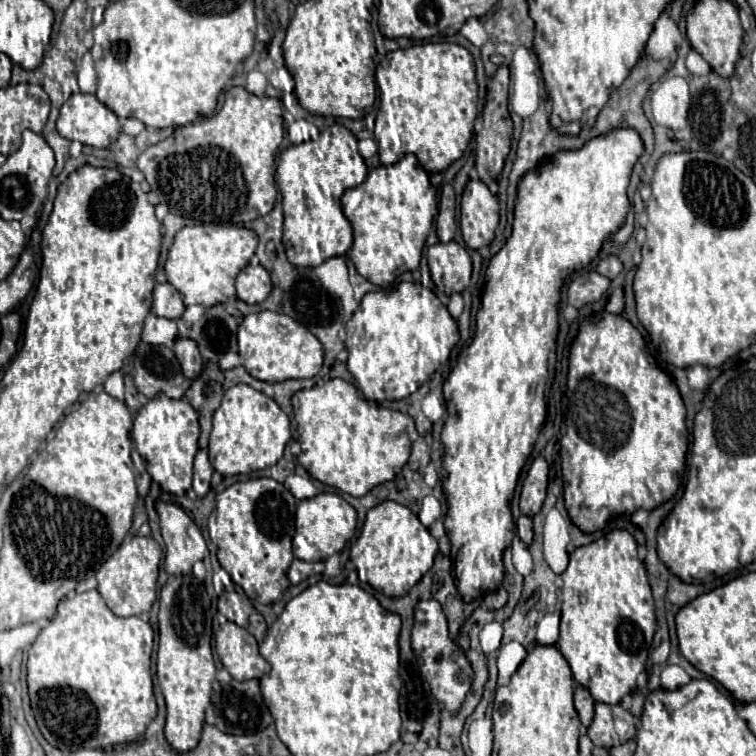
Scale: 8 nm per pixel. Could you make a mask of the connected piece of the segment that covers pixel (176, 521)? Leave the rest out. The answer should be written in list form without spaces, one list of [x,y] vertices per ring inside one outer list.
[[[157,499],[159,527],[165,541],[165,571],[169,575],[191,573],[195,561],[209,551],[197,523],[175,503]]]

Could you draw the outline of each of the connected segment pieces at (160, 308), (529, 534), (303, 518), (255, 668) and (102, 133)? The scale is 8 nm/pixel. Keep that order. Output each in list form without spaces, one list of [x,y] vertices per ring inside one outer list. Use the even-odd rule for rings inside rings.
[[[157,283],[153,289],[151,313],[165,319],[179,319],[185,311],[185,303],[181,295],[169,283]]]
[[[521,515],[521,517],[517,519],[517,535],[519,535],[519,539],[521,539],[523,543],[531,545],[531,541],[533,541],[533,523],[531,523],[531,517]]]
[[[321,493],[311,499],[299,501],[293,536],[295,558],[305,561],[325,561],[333,553],[339,553],[345,547],[345,543],[355,535],[355,523],[357,523],[355,509],[337,493]]]
[[[231,621],[215,633],[215,649],[223,667],[235,681],[261,679],[271,671],[271,665],[261,657],[255,637]]]
[[[77,93],[63,103],[57,119],[57,131],[69,141],[105,149],[119,137],[121,125],[117,115],[103,107],[95,95]]]

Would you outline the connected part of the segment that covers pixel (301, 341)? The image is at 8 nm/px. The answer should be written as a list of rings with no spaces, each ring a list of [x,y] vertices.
[[[257,311],[247,315],[237,329],[237,339],[238,351],[225,353],[219,361],[219,367],[223,371],[243,366],[255,379],[277,383],[287,379],[313,377],[323,365],[323,345],[319,343],[319,339],[301,323],[283,313]]]

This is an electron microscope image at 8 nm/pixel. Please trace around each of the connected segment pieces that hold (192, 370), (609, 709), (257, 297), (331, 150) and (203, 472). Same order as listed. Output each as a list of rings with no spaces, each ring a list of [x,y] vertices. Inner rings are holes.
[[[177,337],[173,343],[173,351],[183,367],[183,375],[187,375],[187,379],[193,379],[195,375],[199,375],[201,367],[203,367],[203,359],[197,347],[197,341],[189,339],[189,337]]]
[[[595,703],[595,717],[593,717],[591,725],[587,727],[587,737],[593,741],[593,745],[611,749],[619,743],[625,743],[627,739],[631,739],[635,735],[635,721],[637,719],[627,709],[623,709],[621,703],[617,703],[617,705]],[[615,719],[623,719],[629,725],[623,739],[615,731]]]
[[[247,265],[235,281],[237,297],[247,303],[263,303],[273,289],[271,275],[263,265]]]
[[[339,123],[323,129],[317,139],[299,143],[299,145],[291,145],[279,155],[275,181],[283,195],[283,213],[285,213],[283,245],[287,249],[289,261],[295,267],[315,267],[315,265],[323,263],[323,259],[347,253],[347,249],[353,243],[353,231],[351,231],[351,223],[347,221],[347,217],[341,211],[339,199],[345,189],[363,183],[365,177],[367,177],[367,167],[365,167],[363,157],[357,151],[357,139],[355,139],[355,135],[351,135],[349,129],[345,129]]]
[[[199,449],[195,455],[195,467],[193,467],[193,491],[197,493],[197,497],[205,497],[209,491],[209,483],[211,483],[211,461],[209,461],[209,451],[207,449]]]

